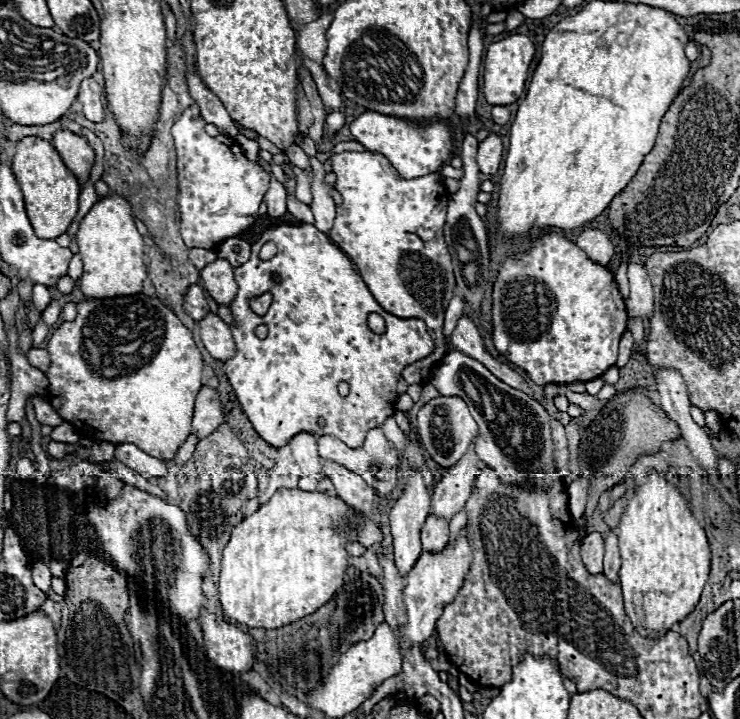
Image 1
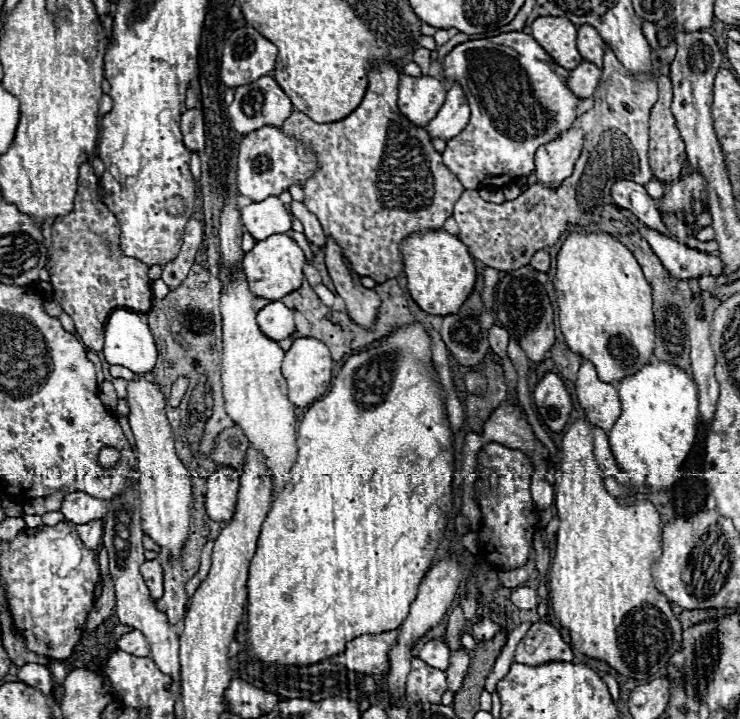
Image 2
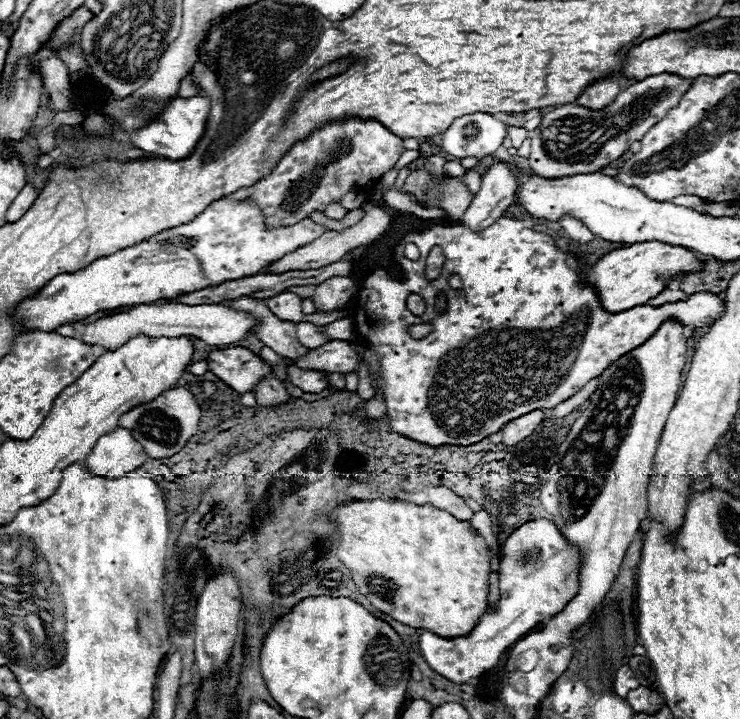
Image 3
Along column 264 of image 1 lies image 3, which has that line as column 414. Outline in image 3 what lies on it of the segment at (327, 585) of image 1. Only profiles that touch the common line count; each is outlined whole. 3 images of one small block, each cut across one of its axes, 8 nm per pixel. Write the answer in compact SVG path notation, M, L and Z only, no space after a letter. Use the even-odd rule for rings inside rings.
M372 498L372 500L354 500L350 504L342 504L338 506L332 514L328 514L330 520L336 520L338 524L338 532L340 532L340 546L336 550L336 556L340 562L344 562L344 566L350 570L350 578L352 582L356 584L356 588L360 590L360 594L364 594L368 598L368 602L380 610L380 612L386 612L388 616L392 616L394 620L402 622L402 624L408 624L410 628L424 628L424 630L430 630L438 636L444 636L444 638L456 638L456 636L466 636L474 626L476 622L480 620L480 616L484 614L486 610L486 596L488 596L488 584L486 584L486 576L488 576L488 570L490 570L490 562L488 562L488 546L484 542L484 538L472 528L470 522L466 520L458 520L454 518L452 514L444 512L444 510L438 510L438 508L432 508L430 504L412 504L412 502L406 502L406 500L380 500L380 498Z

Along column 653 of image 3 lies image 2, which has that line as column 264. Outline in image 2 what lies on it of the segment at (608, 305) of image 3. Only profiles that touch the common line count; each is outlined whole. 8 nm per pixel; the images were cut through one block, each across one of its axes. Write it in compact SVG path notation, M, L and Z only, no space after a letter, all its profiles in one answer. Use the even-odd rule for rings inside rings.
M274 234L262 242L256 242L254 248L244 254L242 272L246 274L250 292L274 302L274 300L282 300L290 292L294 292L294 288L300 288L304 264L306 264L306 258L304 258L304 252L300 250L300 246L286 234Z

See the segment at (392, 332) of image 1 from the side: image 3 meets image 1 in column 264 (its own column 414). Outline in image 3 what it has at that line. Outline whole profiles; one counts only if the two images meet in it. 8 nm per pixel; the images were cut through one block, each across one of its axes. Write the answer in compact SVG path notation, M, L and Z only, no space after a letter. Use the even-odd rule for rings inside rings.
M502 216L482 232L474 232L462 222L454 222L406 234L394 250L394 266L388 270L372 270L360 286L354 306L356 332L368 348L376 352L380 362L380 378L376 380L370 376L370 380L374 390L380 392L386 402L388 424L392 430L428 446L476 444L490 434L496 434L508 424L508 420L524 416L524 412L556 408L560 402L574 396L588 380L600 376L600 372L624 356L624 352L644 344L664 320L672 318L682 326L702 328L710 326L724 310L722 296L698 292L682 302L664 306L642 304L612 314L602 308L596 290L580 282L582 270L576 270L574 262L582 264L584 260L580 260L578 254L564 252L552 236L526 228L526 222L518 218ZM406 242L414 242L420 248L418 260L408 260L404 256ZM434 246L442 248L446 262L440 278L426 282L426 258ZM452 274L462 278L464 288L460 292L448 284ZM414 292L426 300L426 312L422 316L416 316L406 308L406 300ZM438 292L448 296L448 310L444 314L438 314L434 308ZM424 322L432 322L434 330L424 338L412 338L408 326Z

